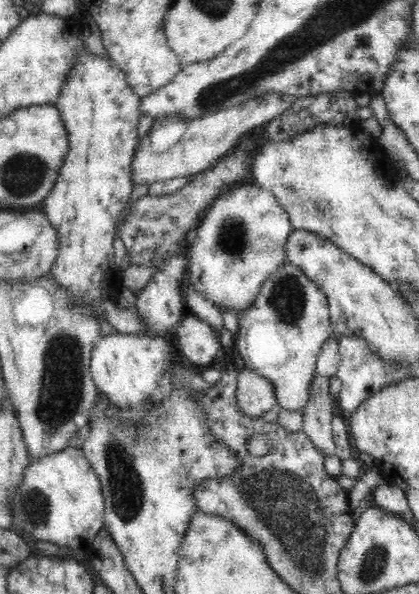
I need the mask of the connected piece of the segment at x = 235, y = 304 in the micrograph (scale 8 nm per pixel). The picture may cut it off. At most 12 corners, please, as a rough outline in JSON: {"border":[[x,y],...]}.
{"border":[[231,185],[201,215],[189,283],[251,308],[288,263],[273,192]]}

